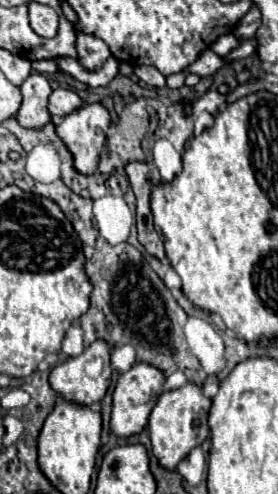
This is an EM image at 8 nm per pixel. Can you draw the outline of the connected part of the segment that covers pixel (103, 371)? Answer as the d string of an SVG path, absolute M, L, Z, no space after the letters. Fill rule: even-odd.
M96 339L94 343L90 343L78 357L70 357L64 363L56 365L50 373L50 385L54 391L58 391L64 399L70 399L74 403L84 403L84 405L92 405L102 401L102 397L106 395L108 387L110 387L110 379L112 379L112 365L110 365L110 343L104 339Z

